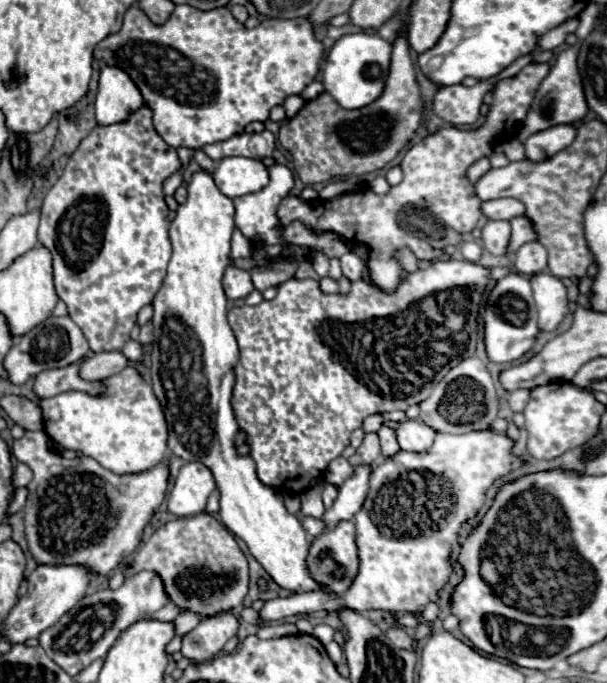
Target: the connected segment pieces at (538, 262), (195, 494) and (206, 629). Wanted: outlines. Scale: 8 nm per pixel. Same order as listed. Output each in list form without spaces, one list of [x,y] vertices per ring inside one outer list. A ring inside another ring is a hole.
[[[539,242],[523,244],[517,254],[513,256],[513,266],[519,274],[533,276],[547,270],[547,250]]]
[[[187,462],[175,478],[173,490],[169,492],[167,510],[179,518],[195,516],[205,510],[209,494],[215,490],[215,480],[209,468],[201,462]]]
[[[225,612],[213,620],[203,620],[197,628],[183,636],[181,654],[197,662],[209,660],[225,646],[229,638],[237,636],[237,630],[239,620],[233,612]]]

